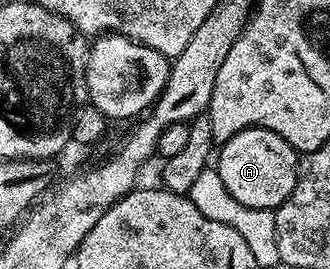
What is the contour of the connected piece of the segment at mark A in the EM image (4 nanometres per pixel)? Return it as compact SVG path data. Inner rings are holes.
M250 127L241 133L237 133L227 143L222 144L218 148L217 159L218 155L219 164L217 164L217 170L221 181L225 183L225 189L237 201L241 201L241 205L249 205L253 209L269 211L279 207L293 193L295 182L297 181L297 173L299 172L300 156L295 148L289 145L289 141L277 137L277 133L273 133L264 127Z

